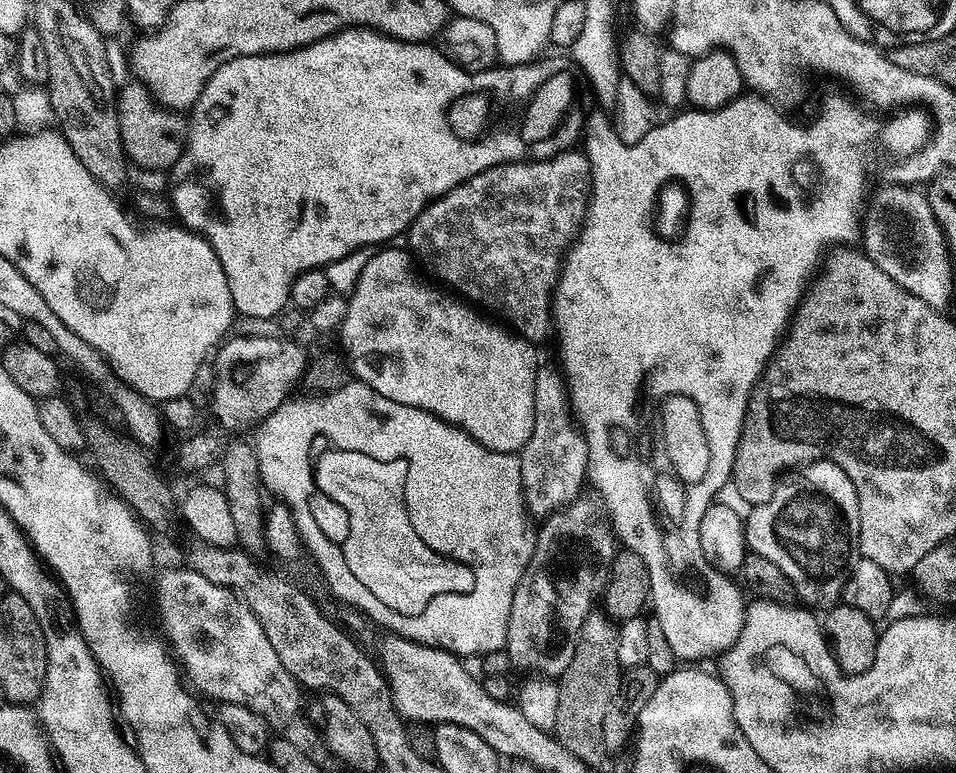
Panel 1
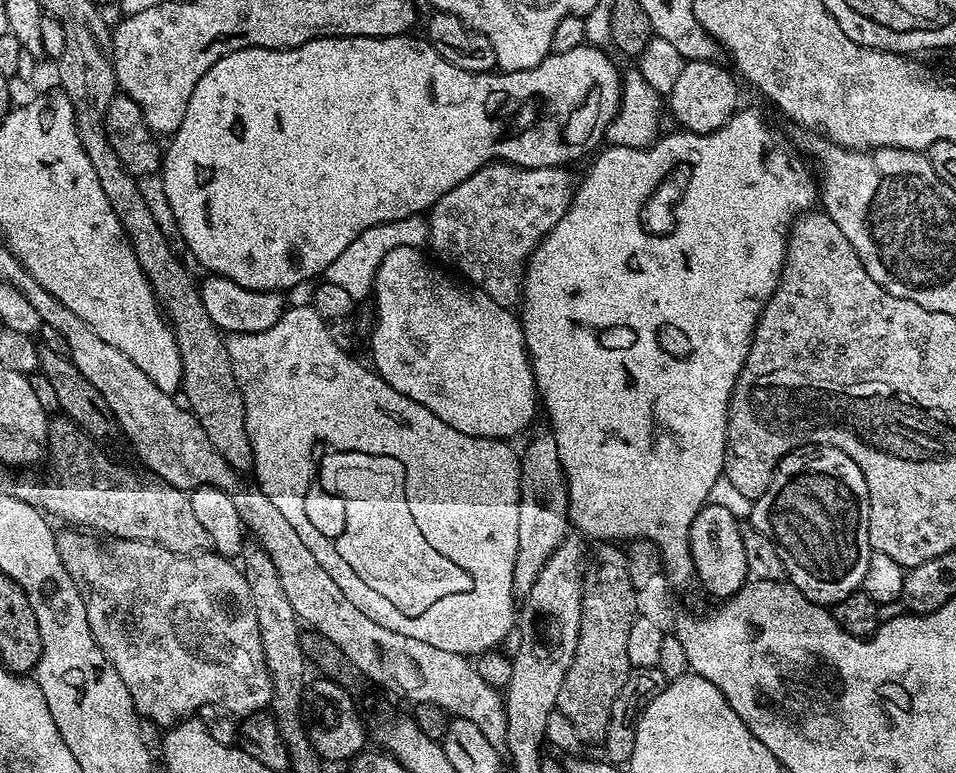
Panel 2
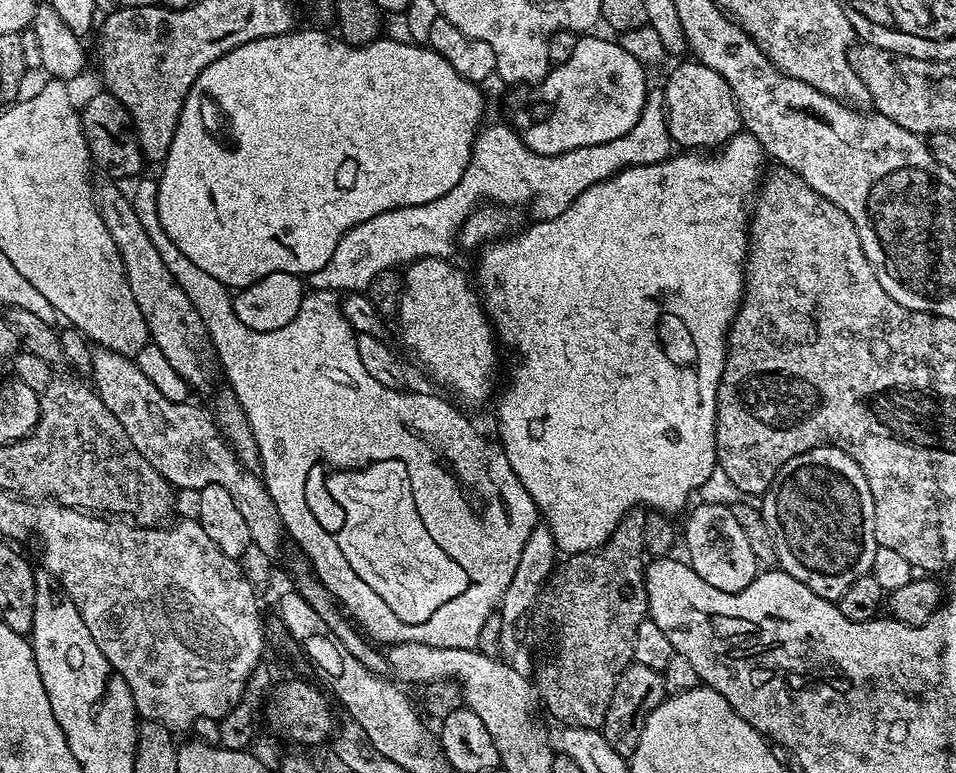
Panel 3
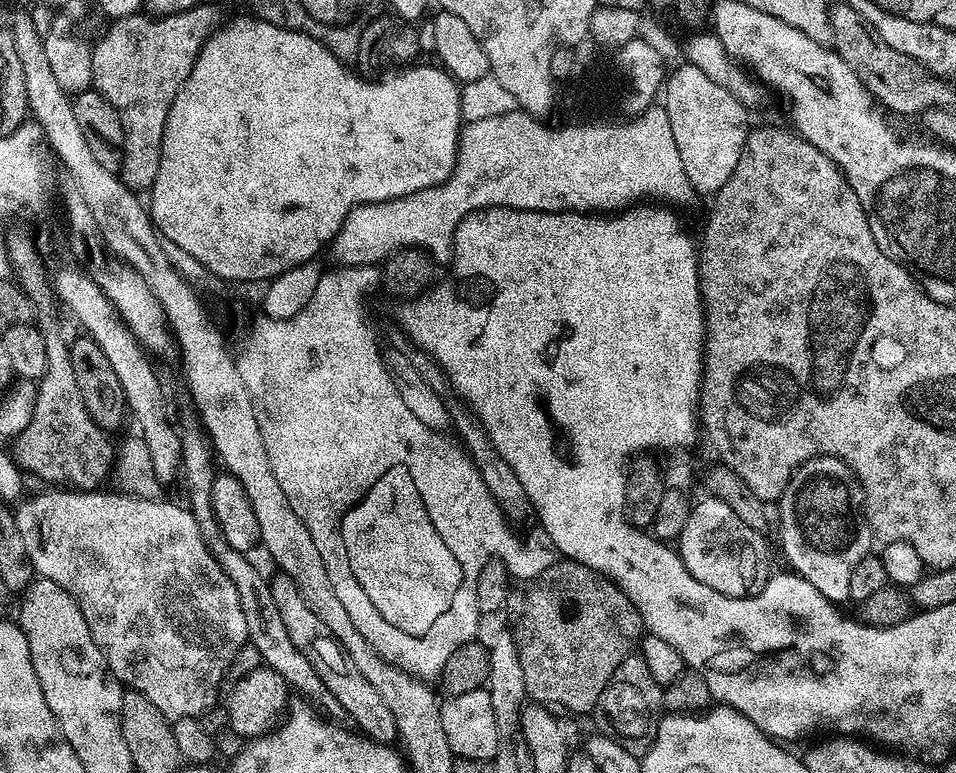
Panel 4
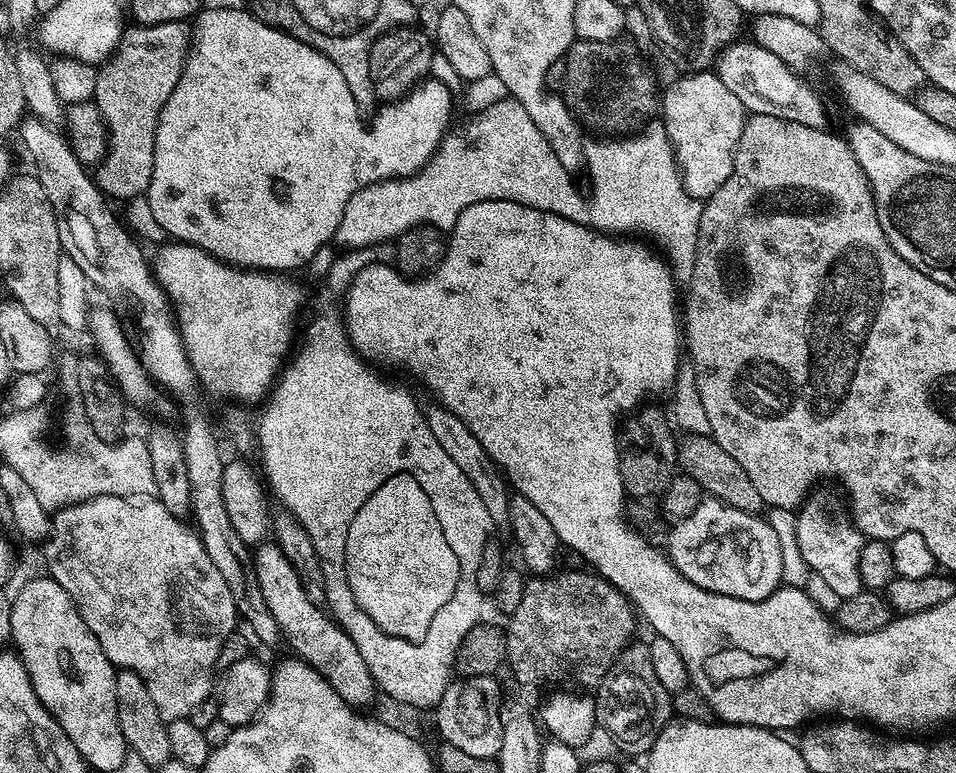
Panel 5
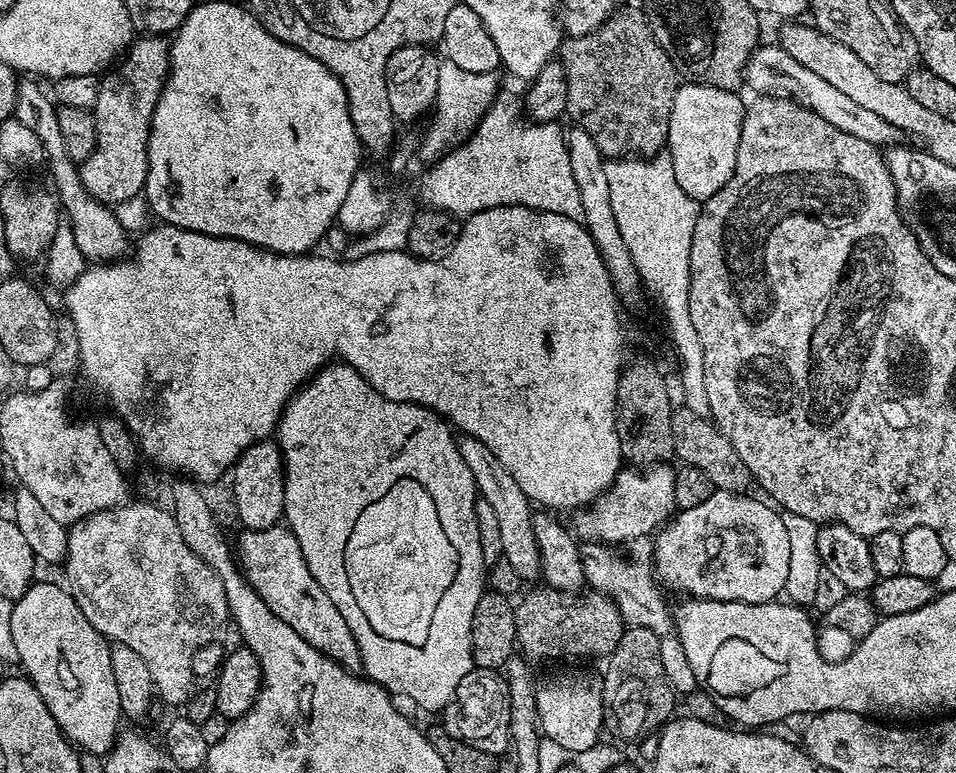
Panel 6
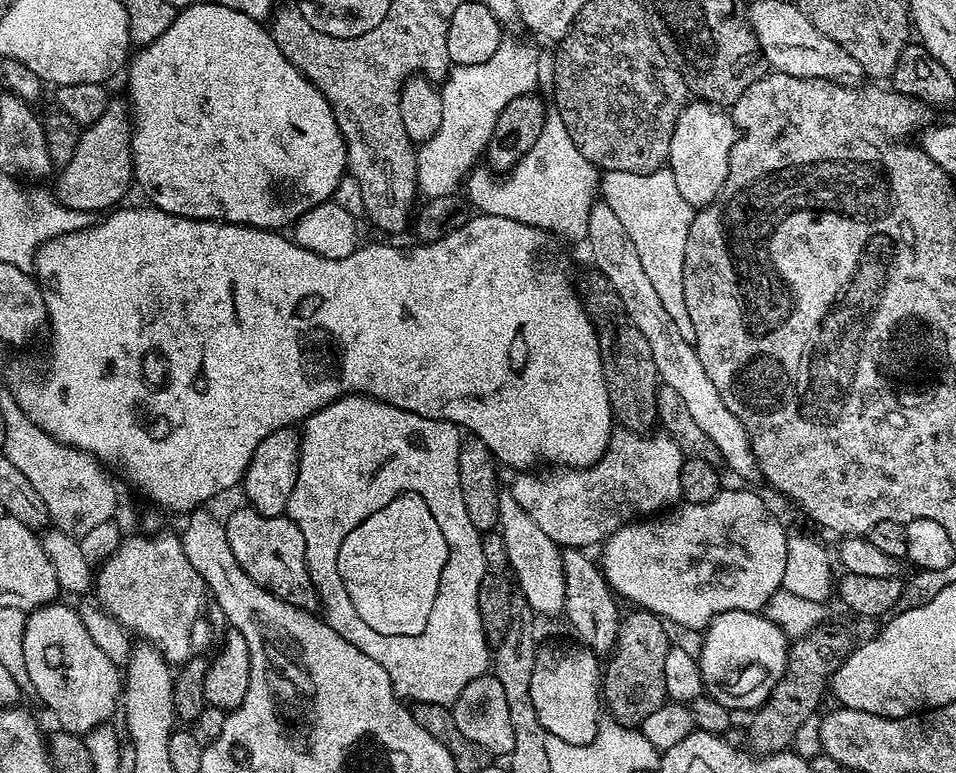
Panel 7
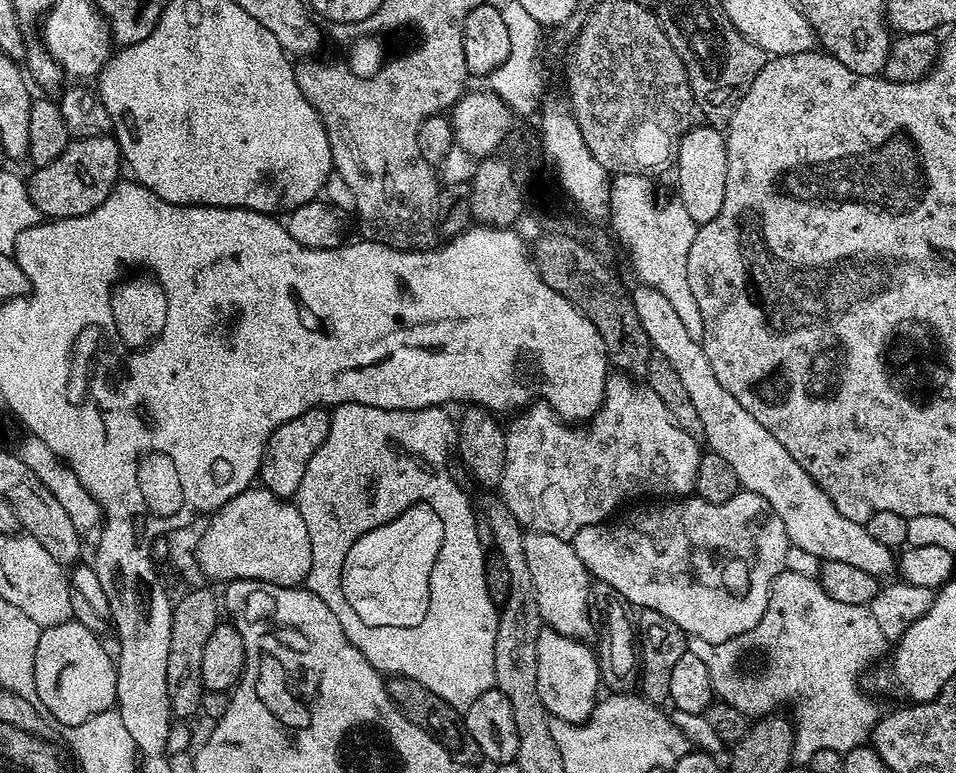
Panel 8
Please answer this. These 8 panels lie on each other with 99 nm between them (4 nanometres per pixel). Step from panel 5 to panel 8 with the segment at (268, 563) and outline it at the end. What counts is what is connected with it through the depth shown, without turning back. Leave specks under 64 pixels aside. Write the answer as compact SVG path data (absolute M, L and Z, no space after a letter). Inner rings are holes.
M253 486L247 488L242 494L238 494L234 498L230 498L230 502L226 502L221 508L211 513L206 532L202 534L201 541L198 542L197 550L194 553L195 563L200 564L200 568L212 580L220 580L219 582L227 582L229 580L265 580L271 584L277 584L283 588L295 588L303 585L307 581L310 574L310 562L312 561L312 547L310 546L310 534L306 530L306 522L302 522L302 514L296 508L295 503L289 502L287 499L275 496L270 490L266 490L262 486Z

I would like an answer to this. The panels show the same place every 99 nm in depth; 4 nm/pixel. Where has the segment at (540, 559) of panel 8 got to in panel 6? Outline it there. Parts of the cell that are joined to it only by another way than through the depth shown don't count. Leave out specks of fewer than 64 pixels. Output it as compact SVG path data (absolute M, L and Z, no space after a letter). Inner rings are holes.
M461 435L458 447L462 462L466 462L466 466L470 468L479 499L488 502L497 514L499 533L502 534L503 563L508 563L524 580L537 579L540 576L540 555L532 529L534 512L526 494L522 494L522 486L514 482L514 474L509 474L506 466L502 466L502 462L498 462L498 458L494 458L494 454L490 454L490 450L486 450L486 446L478 442L478 438Z

